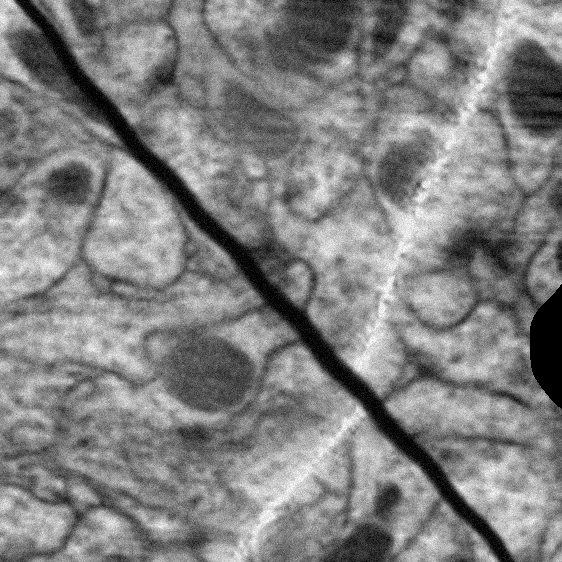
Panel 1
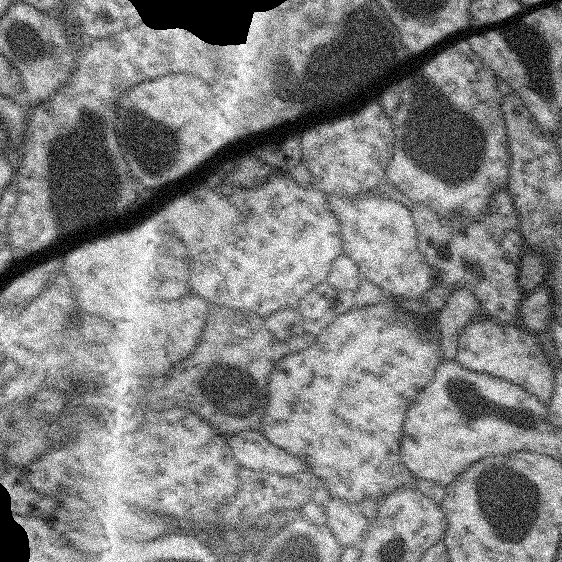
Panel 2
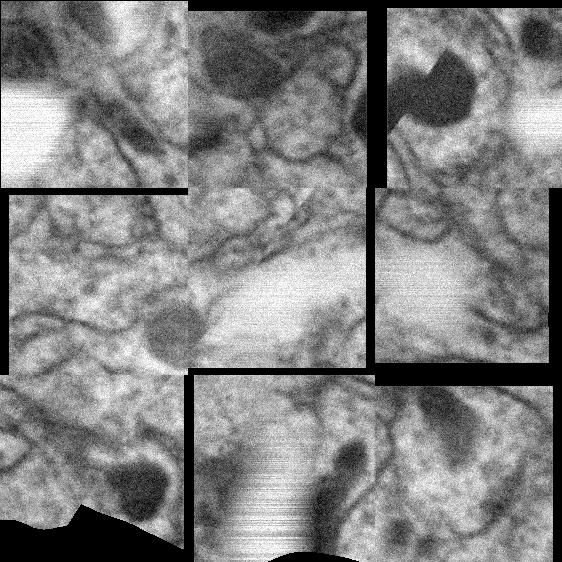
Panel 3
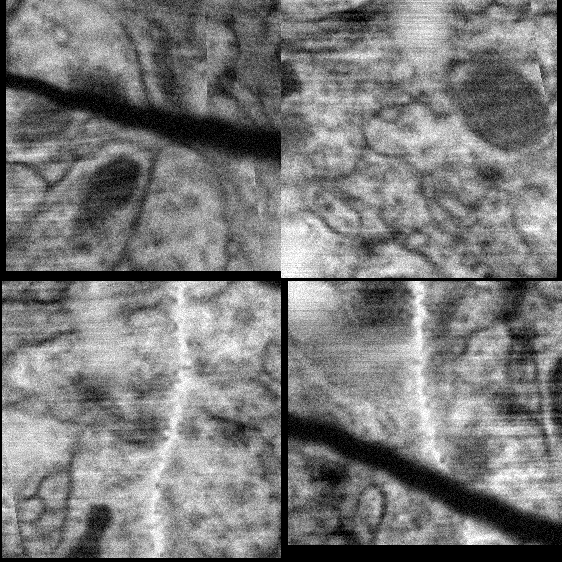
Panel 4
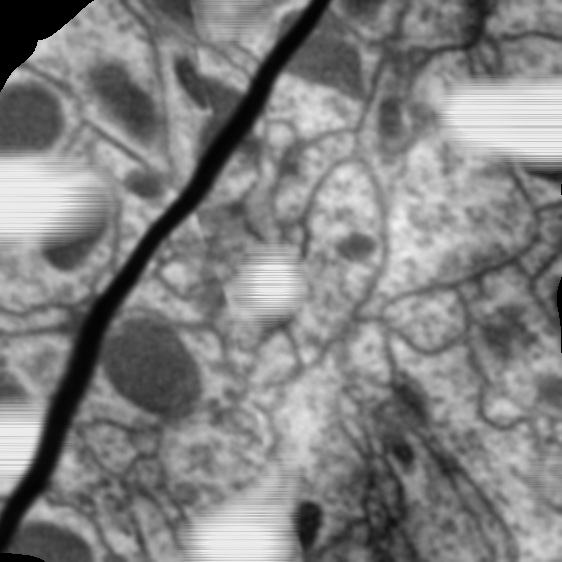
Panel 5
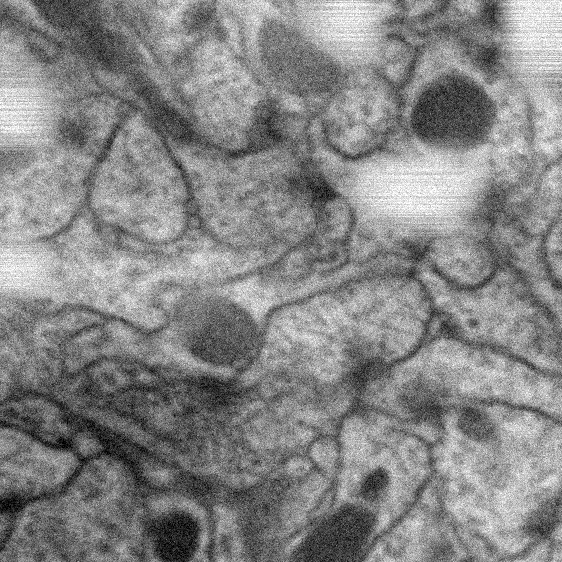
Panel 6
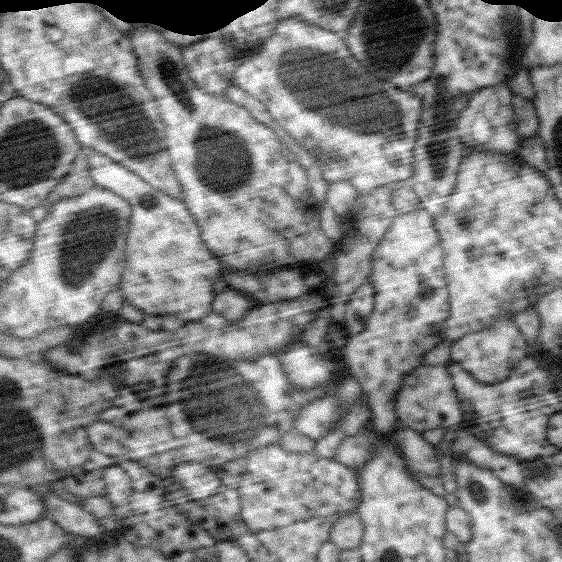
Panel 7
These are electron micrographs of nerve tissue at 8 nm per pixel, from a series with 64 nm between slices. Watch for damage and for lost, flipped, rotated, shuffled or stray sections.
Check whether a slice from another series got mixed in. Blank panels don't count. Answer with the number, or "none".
none

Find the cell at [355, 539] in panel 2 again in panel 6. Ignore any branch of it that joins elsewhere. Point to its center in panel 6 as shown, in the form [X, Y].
[326, 453]

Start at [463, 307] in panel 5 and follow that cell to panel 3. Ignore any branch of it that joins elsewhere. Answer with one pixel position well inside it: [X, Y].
[427, 221]

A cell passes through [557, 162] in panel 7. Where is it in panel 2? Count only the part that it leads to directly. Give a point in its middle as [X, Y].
[522, 38]

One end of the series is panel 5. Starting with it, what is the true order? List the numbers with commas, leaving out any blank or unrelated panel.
5, 7, 4, 1, 6, 3, 2

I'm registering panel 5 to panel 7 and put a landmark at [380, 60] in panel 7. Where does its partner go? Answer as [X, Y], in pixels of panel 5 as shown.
[343, 11]

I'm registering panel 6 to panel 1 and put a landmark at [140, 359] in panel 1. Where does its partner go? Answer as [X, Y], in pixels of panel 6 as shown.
[147, 308]

